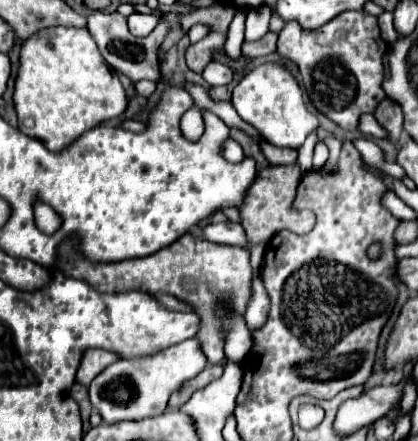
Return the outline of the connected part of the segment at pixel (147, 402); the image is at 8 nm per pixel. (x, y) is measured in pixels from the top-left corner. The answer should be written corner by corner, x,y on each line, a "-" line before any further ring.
196,338
184,340
182,344
170,346
152,358
136,358
136,360
120,360
110,364
98,378
90,384
90,402
100,412
104,422
120,422
120,420
142,420
150,416
158,416
166,410
168,398
172,390
178,390
186,380
194,378
208,366
204,352

